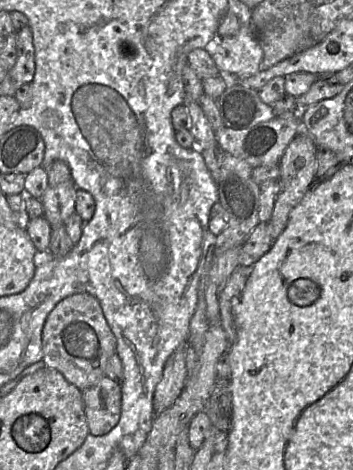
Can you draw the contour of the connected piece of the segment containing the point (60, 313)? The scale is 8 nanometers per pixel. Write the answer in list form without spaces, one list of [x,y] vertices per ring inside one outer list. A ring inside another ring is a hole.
[[[86,293],[63,299],[49,313],[42,331],[42,348],[46,367],[59,371],[81,392],[96,385],[106,375],[109,359],[117,354],[116,338],[99,301]]]

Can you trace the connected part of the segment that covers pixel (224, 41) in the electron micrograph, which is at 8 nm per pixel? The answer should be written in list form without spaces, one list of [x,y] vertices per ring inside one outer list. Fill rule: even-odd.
[[[252,25],[242,27],[238,34],[234,36],[211,40],[205,49],[212,55],[220,73],[228,73],[243,79],[261,70],[263,50]]]

